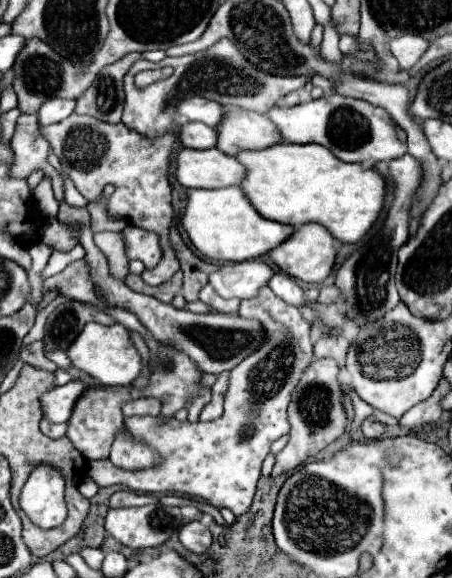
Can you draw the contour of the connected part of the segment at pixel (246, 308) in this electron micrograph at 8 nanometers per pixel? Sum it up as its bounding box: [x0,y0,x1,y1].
[87,286,313,516]

